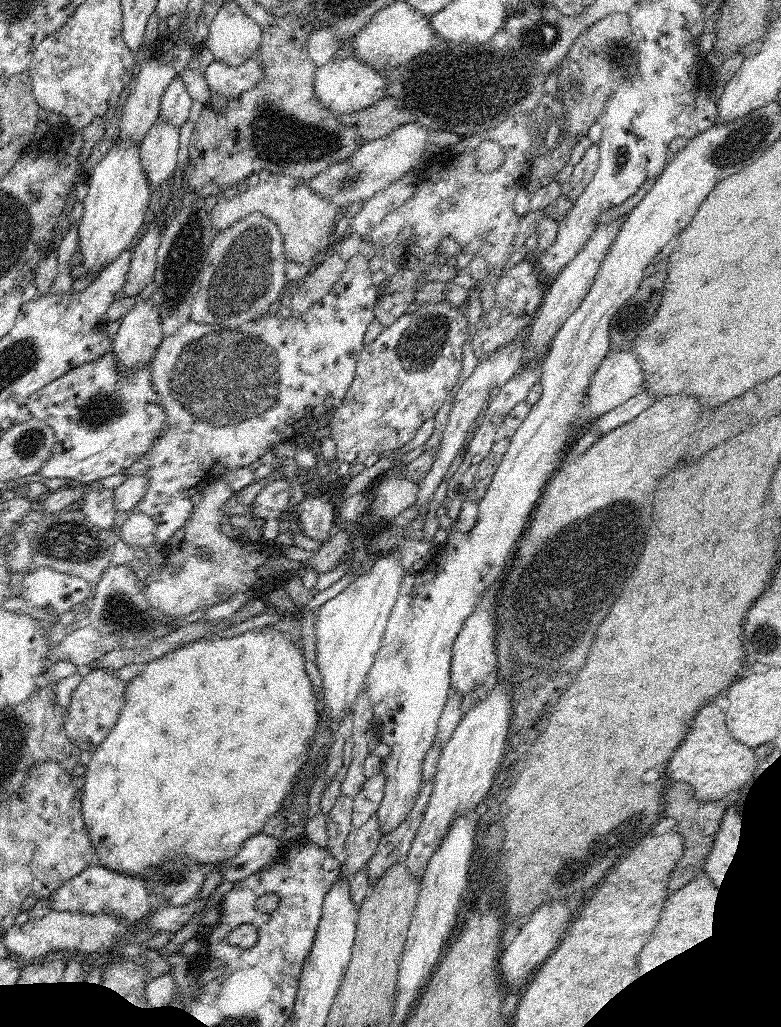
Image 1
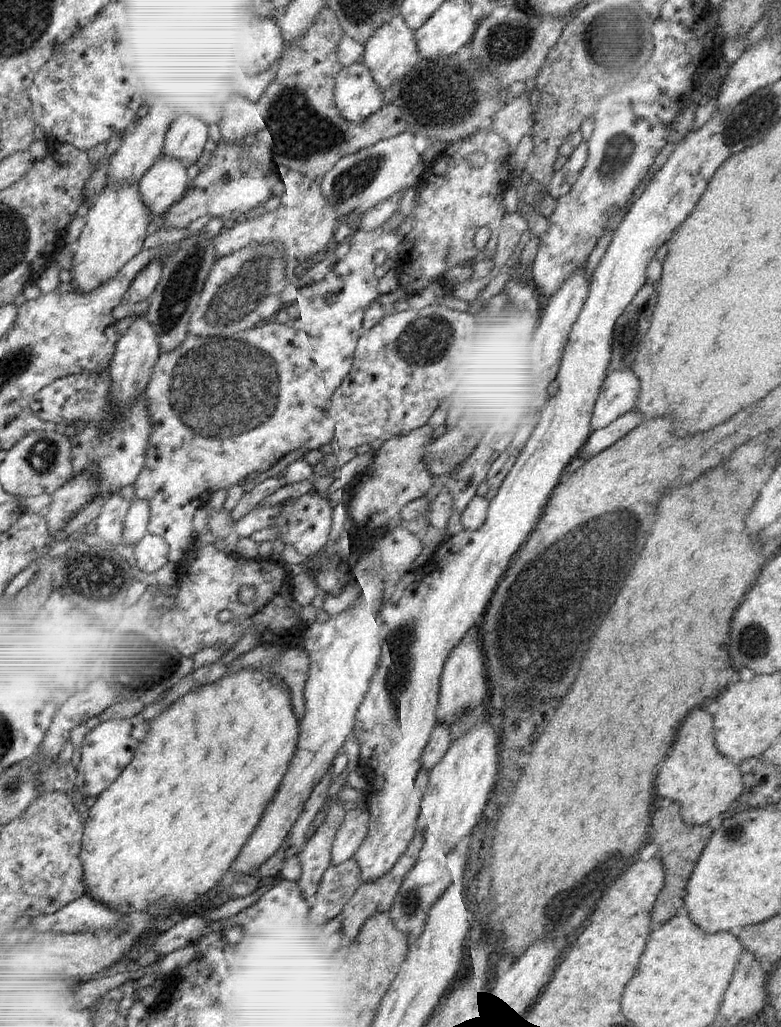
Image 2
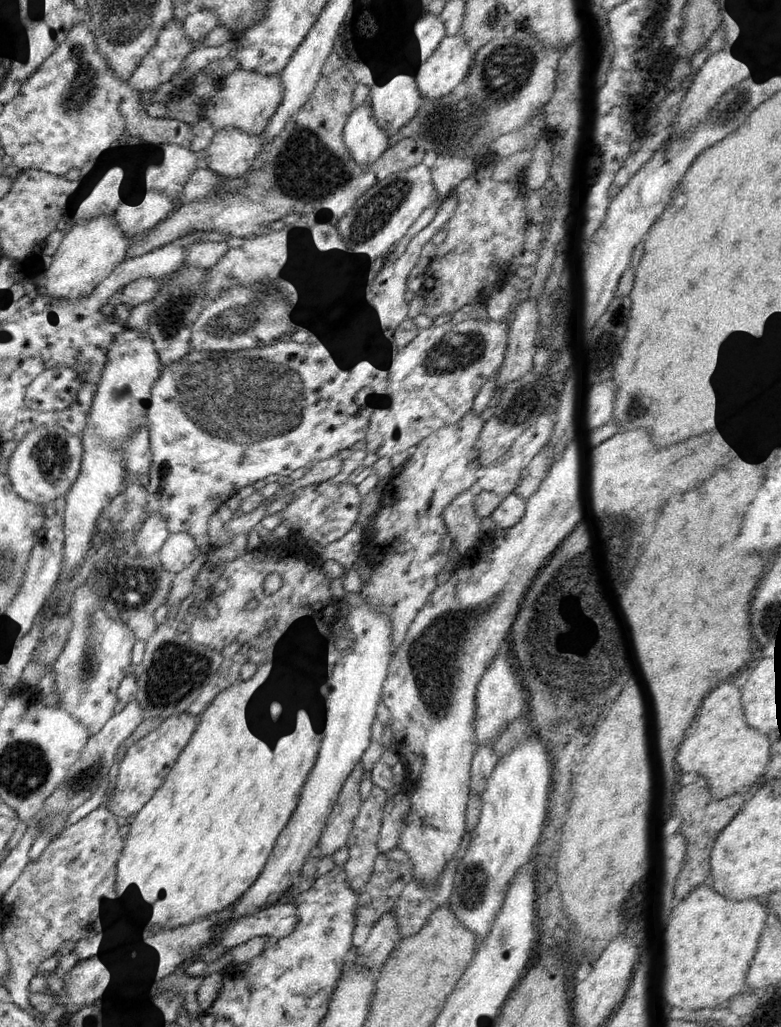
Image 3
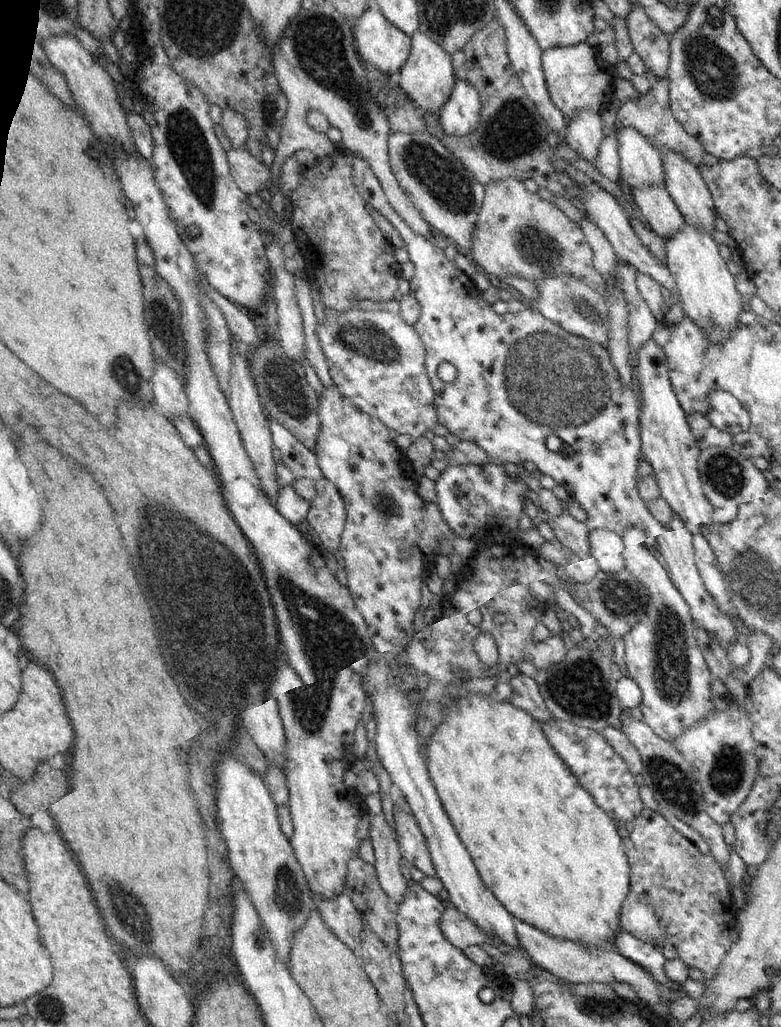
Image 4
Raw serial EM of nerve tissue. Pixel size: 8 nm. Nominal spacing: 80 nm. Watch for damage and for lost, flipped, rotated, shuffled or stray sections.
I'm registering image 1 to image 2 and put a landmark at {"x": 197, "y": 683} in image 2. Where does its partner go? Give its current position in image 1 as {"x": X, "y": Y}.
{"x": 193, "y": 647}

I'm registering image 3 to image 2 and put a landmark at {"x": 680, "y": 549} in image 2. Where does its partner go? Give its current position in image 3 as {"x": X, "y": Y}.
{"x": 688, "y": 541}

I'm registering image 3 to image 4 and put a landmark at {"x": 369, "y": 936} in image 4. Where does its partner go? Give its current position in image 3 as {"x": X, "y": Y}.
{"x": 380, "y": 934}

